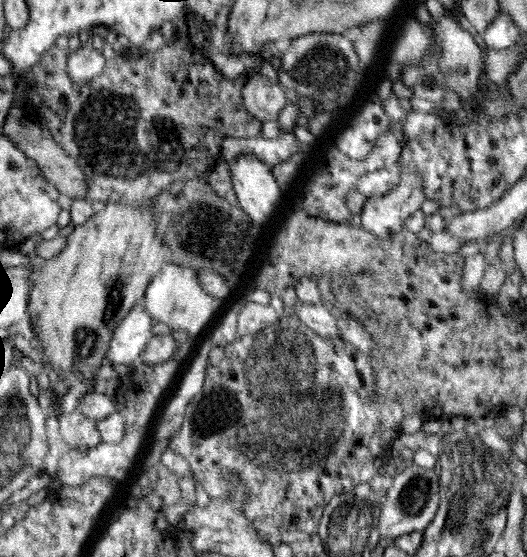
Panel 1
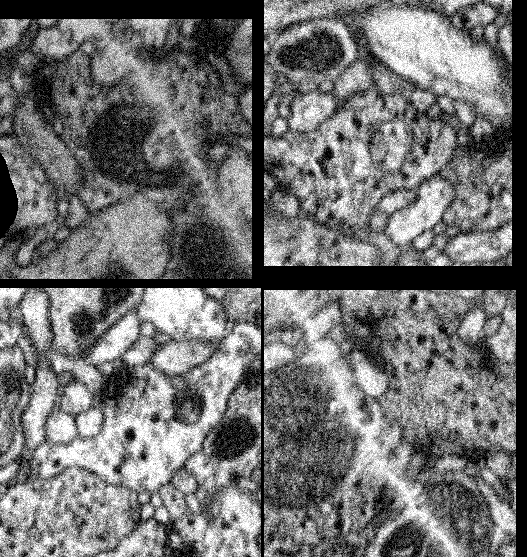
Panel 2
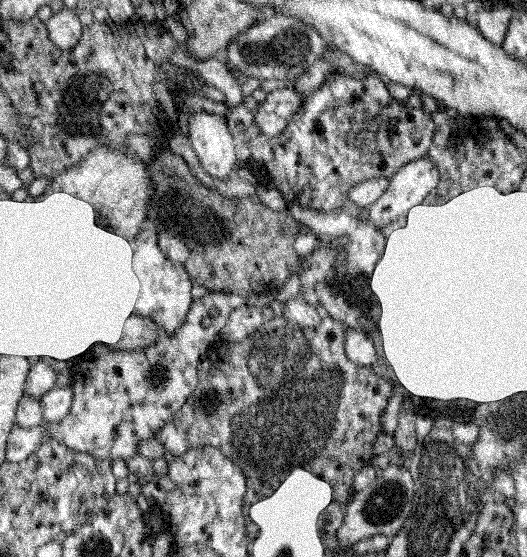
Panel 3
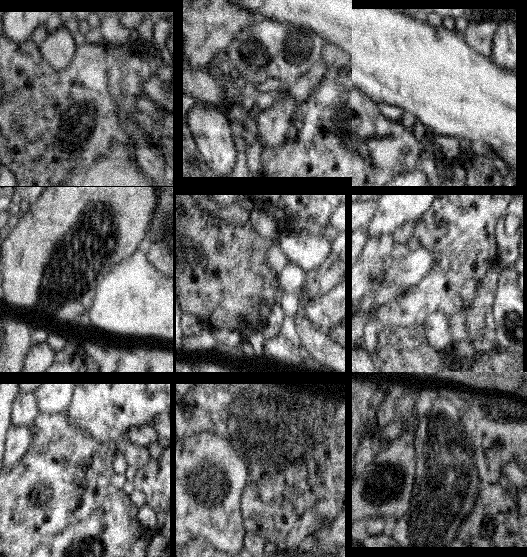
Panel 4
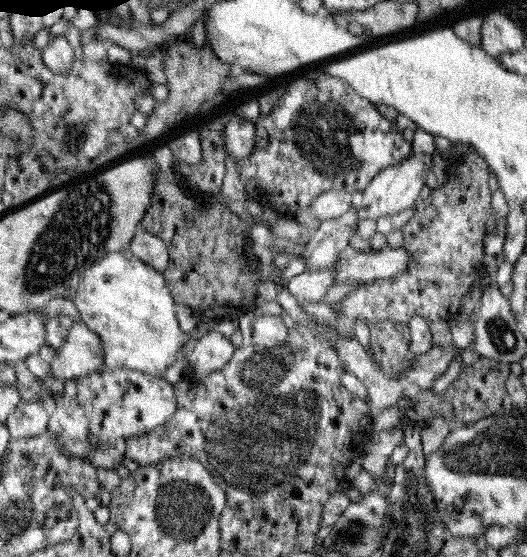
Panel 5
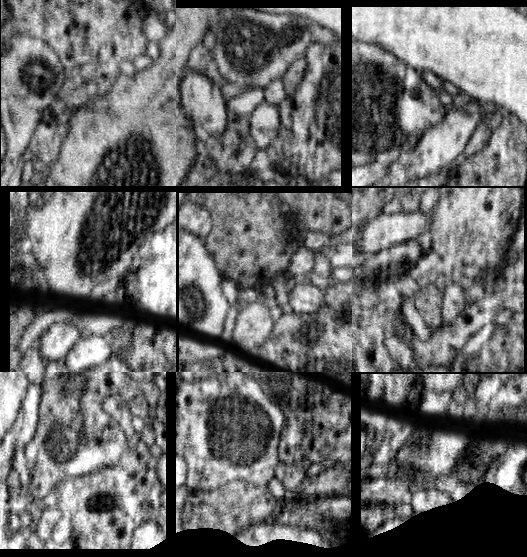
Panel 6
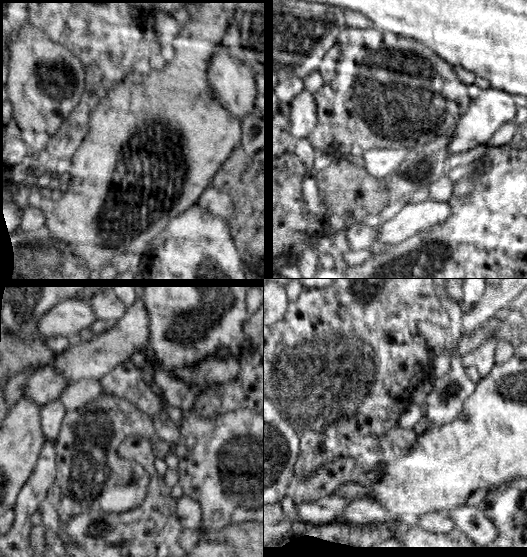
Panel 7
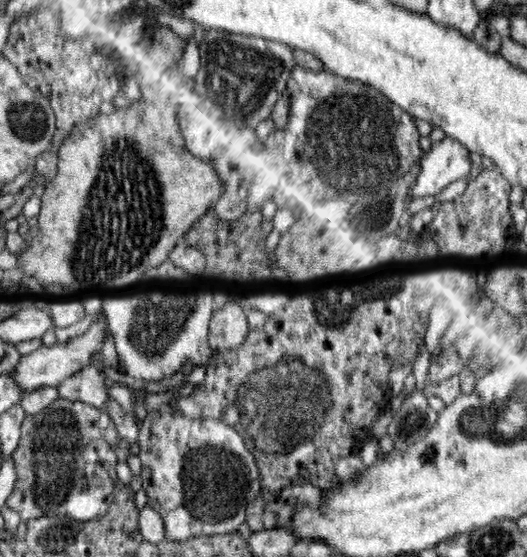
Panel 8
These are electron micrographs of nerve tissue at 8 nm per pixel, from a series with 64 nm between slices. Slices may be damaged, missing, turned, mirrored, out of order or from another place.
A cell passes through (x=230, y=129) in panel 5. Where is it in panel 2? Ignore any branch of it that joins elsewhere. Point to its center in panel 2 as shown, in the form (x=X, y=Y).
(x=308, y=110)

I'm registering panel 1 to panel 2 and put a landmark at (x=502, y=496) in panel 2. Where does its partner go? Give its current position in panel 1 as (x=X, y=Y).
(x=515, y=449)

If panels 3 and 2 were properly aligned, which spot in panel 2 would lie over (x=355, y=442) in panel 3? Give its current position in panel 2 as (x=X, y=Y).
(x=374, y=484)

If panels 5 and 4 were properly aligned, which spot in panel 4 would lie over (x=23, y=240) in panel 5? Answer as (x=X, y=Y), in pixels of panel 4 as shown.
(x=39, y=250)

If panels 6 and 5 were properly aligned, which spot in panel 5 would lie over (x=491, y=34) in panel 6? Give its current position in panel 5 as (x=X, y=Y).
(x=452, y=74)

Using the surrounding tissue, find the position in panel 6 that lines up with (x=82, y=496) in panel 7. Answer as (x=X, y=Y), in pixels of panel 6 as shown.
(x=60, y=455)

